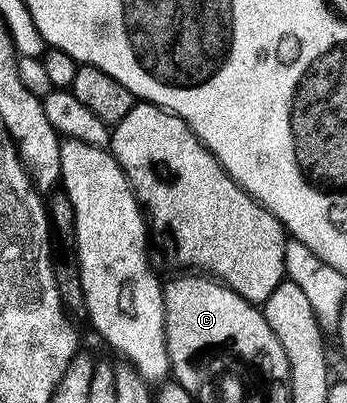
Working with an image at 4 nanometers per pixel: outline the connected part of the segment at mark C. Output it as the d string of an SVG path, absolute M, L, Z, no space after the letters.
M177 274L174 280L165 280L163 284L163 291L165 294L165 346L166 350L169 352L169 367L171 369L171 376L174 381L181 382L186 379L185 370L186 364L184 359L188 359L191 354L197 353L197 346L204 346L205 342L214 343L227 343L227 340L231 340L233 345L233 340L237 336L237 340L241 340L238 344L239 348L244 352L250 352L251 350L260 350L260 348L271 348L278 347L280 342L275 338L275 334L271 330L271 326L267 326L267 318L265 317L264 311L256 304L248 304L246 300L243 299L239 294L235 294L235 290L231 290L226 286L226 284L221 283L220 280L208 275L208 274Z

